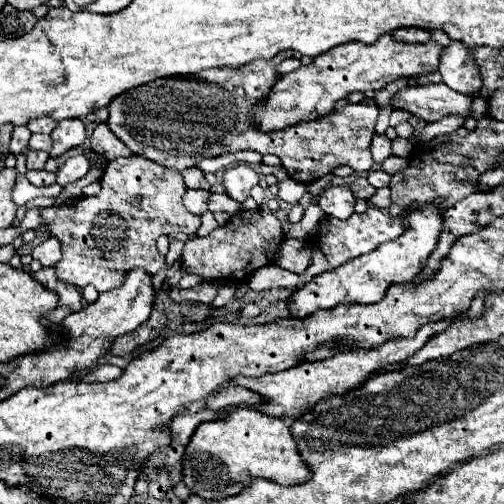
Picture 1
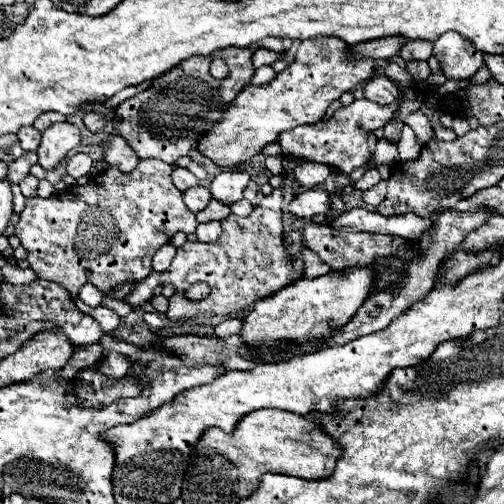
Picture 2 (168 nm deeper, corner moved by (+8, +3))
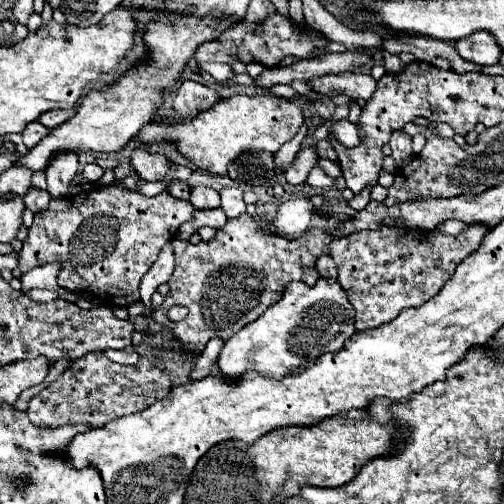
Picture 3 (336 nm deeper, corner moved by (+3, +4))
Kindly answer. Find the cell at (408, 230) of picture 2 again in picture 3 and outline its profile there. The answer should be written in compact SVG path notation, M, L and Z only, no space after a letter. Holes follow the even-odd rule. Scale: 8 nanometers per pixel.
M447 220L445 224L441 224L441 226L439 226L439 232L457 236L457 234L459 234L459 232L463 232L465 228L467 228L467 224L463 224L463 222L457 222L457 220Z

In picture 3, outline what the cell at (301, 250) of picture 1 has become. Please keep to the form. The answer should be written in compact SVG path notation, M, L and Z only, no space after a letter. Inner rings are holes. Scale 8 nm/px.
M321 256L317 260L317 270L319 270L321 278L337 278L337 266L331 256Z

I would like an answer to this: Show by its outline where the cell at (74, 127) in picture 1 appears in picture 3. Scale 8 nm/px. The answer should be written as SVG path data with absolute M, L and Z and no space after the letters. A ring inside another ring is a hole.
M73 152L59 154L53 158L53 162L45 170L47 192L51 194L51 198L69 196L69 184L73 180L73 176L77 174L77 168L79 168L79 162L77 162L77 154L73 154Z

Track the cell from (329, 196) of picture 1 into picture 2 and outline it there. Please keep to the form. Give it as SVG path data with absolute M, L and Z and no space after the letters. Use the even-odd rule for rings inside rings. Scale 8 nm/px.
M320 187L306 189L292 199L292 203L288 205L288 211L296 217L312 217L312 215L320 215L320 213L326 215L332 211L330 193Z

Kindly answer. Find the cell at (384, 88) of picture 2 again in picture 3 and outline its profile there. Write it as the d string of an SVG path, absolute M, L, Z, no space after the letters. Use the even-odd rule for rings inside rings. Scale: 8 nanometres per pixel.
M341 72L341 74L329 74L329 76L307 80L307 86L311 90L317 88L317 92L325 92L325 96L329 98L337 94L345 94L351 100L367 102L377 88L377 80L373 80L369 74Z

